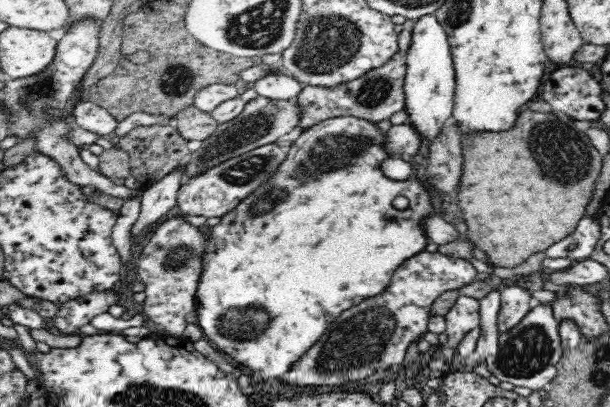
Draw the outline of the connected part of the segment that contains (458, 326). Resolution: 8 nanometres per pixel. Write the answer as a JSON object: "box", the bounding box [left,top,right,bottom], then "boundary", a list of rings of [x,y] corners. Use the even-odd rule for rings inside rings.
{"box":[444,296,480,348],"boundary":[[[459,296],[454,301],[451,311],[444,316],[446,319],[446,334],[449,337],[447,345],[455,348],[456,344],[471,330],[479,327],[480,303],[467,296]]]}

